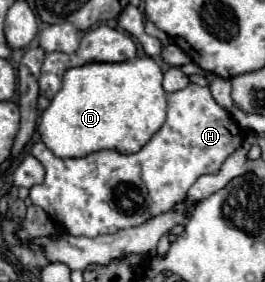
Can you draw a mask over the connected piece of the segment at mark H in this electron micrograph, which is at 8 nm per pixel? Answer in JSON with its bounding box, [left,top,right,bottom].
[30,83,244,237]

